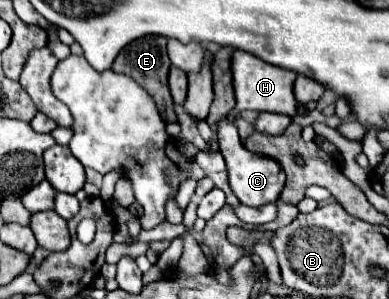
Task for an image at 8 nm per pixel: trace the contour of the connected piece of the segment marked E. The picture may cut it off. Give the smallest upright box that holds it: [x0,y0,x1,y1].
[115,36,175,122]

